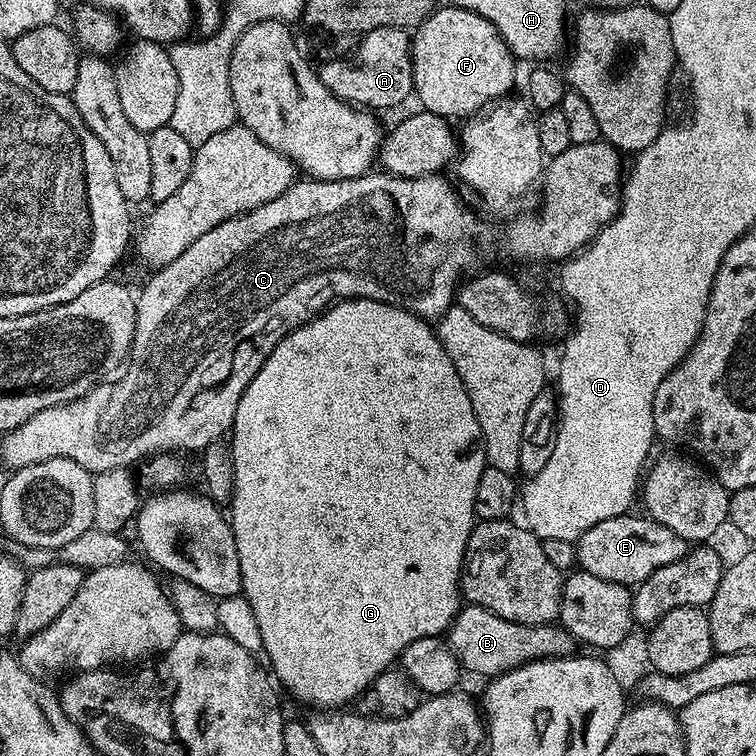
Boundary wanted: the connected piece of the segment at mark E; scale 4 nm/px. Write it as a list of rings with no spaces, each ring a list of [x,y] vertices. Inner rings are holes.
[[[632,515],[606,518],[606,522],[598,522],[598,526],[590,526],[590,530],[580,535],[574,544],[579,571],[594,574],[594,578],[606,578],[606,582],[635,586],[650,578],[654,570],[662,570],[662,566],[678,562],[678,558],[690,551],[689,541],[674,534],[674,530],[662,526],[647,515]]]

